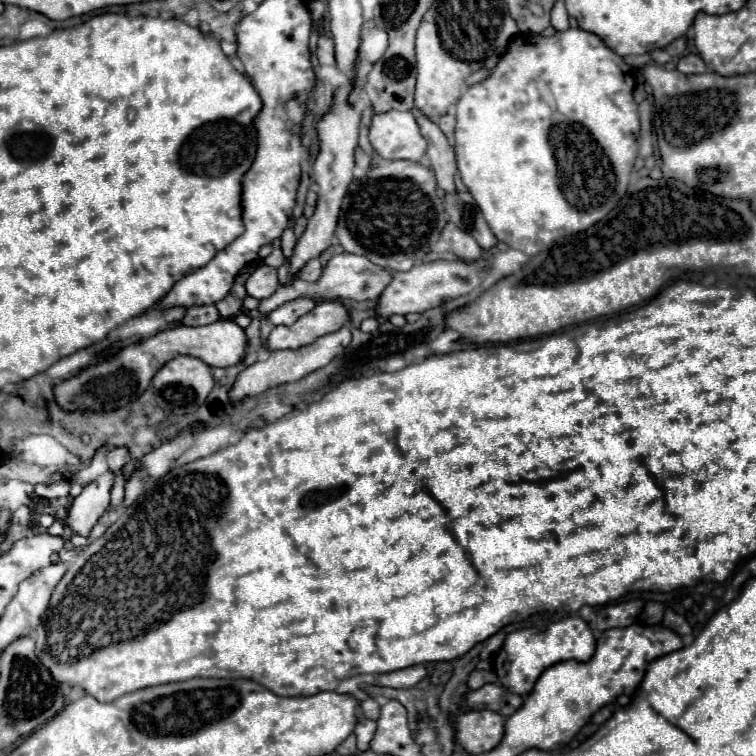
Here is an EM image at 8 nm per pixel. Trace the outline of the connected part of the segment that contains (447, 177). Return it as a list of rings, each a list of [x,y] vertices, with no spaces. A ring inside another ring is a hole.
[[[416,113],[416,123],[420,127],[422,137],[428,141],[426,155],[430,159],[430,167],[436,173],[438,187],[444,191],[456,191],[454,187],[456,159],[454,159],[454,151],[450,149],[444,133],[430,117],[424,117],[424,113]]]

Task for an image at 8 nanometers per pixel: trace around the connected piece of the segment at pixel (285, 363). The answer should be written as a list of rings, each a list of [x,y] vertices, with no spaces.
[[[342,327],[338,333],[330,333],[330,335],[324,335],[320,339],[316,339],[314,343],[310,345],[304,345],[300,349],[284,349],[284,351],[272,351],[268,355],[266,361],[258,361],[250,367],[246,367],[244,371],[238,373],[234,385],[230,387],[228,391],[228,397],[232,403],[240,403],[248,397],[256,397],[260,393],[264,393],[266,389],[270,387],[278,387],[278,385],[284,385],[284,383],[292,383],[292,381],[298,381],[300,377],[306,377],[308,373],[328,365],[328,361],[332,361],[336,355],[340,355],[346,345],[350,343],[350,329],[348,327]]]

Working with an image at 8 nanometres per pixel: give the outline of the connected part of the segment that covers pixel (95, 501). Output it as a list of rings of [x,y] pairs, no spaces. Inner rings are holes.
[[[108,471],[100,475],[96,481],[86,485],[82,493],[74,499],[72,509],[68,513],[68,525],[78,535],[88,535],[92,527],[98,523],[106,507],[110,505],[110,495],[114,487],[114,475]]]

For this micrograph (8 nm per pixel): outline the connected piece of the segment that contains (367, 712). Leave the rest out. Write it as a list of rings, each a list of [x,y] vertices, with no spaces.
[[[368,697],[368,699],[364,699],[364,701],[362,701],[360,711],[362,711],[362,715],[364,715],[364,717],[368,717],[368,719],[376,719],[376,717],[380,715],[380,705],[378,705],[378,701],[376,701],[376,699]]]

